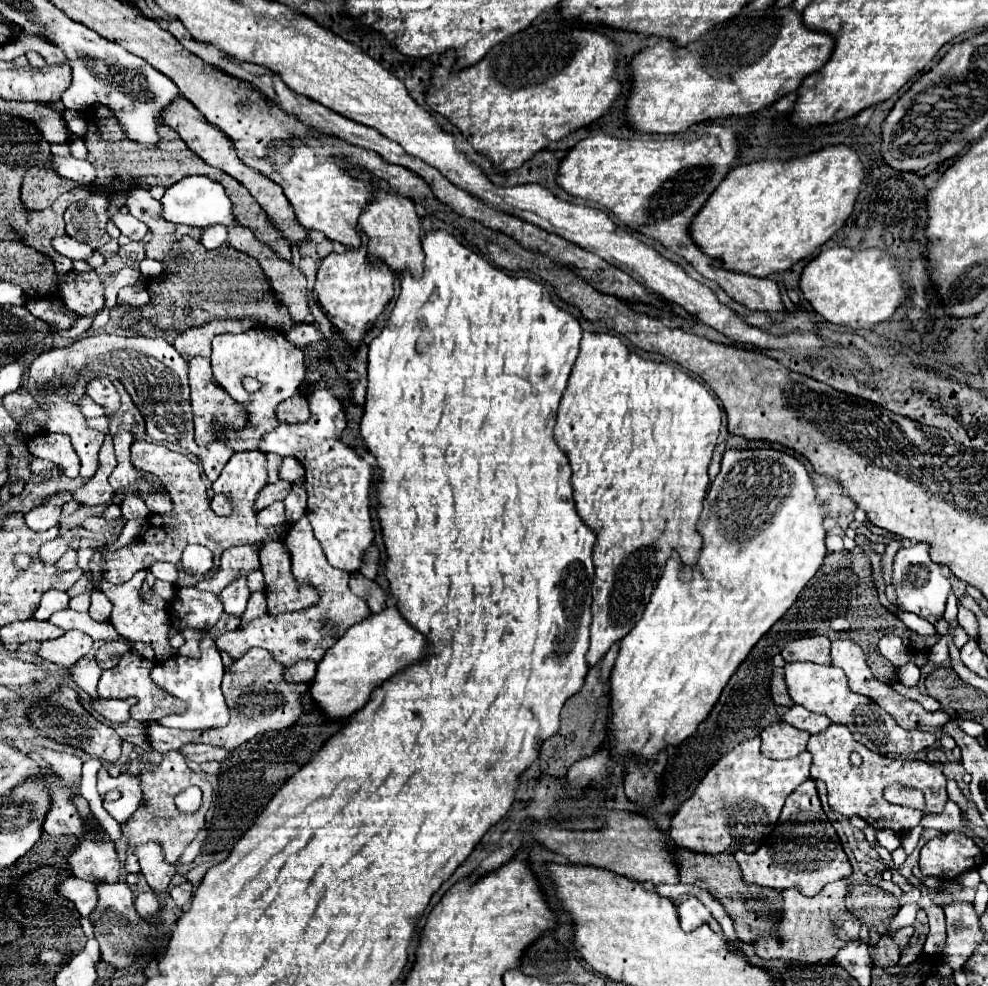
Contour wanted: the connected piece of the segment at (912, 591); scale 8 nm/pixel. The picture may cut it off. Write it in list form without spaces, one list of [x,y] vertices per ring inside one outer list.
[[[912,543],[910,547],[898,549],[898,553],[894,555],[894,563],[892,563],[892,571],[894,571],[892,585],[896,589],[896,605],[900,611],[914,613],[934,625],[944,615],[946,599],[952,593],[952,587],[946,575],[942,573],[942,565],[930,559],[928,549],[930,547],[926,543]]]

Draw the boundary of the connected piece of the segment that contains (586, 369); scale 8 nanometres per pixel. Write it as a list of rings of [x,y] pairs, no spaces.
[[[584,333],[582,343],[580,343],[580,353],[576,359],[576,365],[572,369],[568,387],[564,391],[564,397],[560,401],[558,409],[558,421],[554,427],[554,439],[558,447],[568,455],[570,467],[572,467],[572,487],[574,487],[574,501],[576,501],[576,511],[580,519],[596,533],[596,543],[594,543],[594,567],[596,567],[596,577],[592,581],[592,625],[590,625],[590,649],[586,653],[586,663],[588,667],[594,667],[600,663],[600,659],[608,653],[608,649],[624,639],[626,633],[632,631],[632,627],[638,623],[642,617],[644,607],[650,601],[650,589],[656,585],[656,579],[662,575],[666,561],[678,553],[680,561],[688,567],[692,567],[698,559],[700,547],[702,547],[702,537],[696,533],[696,521],[702,511],[702,501],[706,497],[710,479],[708,479],[708,465],[712,459],[712,451],[716,447],[718,431],[720,431],[720,419],[722,411],[712,397],[712,393],[702,385],[696,383],[692,377],[688,377],[680,369],[672,369],[664,363],[654,363],[638,357],[634,351],[630,351],[620,337],[614,335],[600,335],[600,333]]]

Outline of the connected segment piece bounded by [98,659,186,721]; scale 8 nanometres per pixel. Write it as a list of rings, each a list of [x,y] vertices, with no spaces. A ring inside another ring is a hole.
[[[140,659],[140,661],[142,661],[140,665],[118,665],[116,669],[104,671],[104,675],[100,677],[100,683],[98,683],[98,695],[100,697],[112,697],[112,699],[134,697],[136,705],[130,707],[130,717],[136,721],[158,721],[162,715],[186,711],[186,705],[180,699],[174,699],[168,691],[160,689],[152,681],[150,671],[154,669],[154,661],[148,661],[148,659]]]

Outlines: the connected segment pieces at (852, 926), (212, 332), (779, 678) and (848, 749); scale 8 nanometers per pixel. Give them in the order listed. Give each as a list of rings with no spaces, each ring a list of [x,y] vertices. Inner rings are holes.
[[[838,879],[828,883],[818,895],[806,897],[798,889],[784,891],[784,913],[778,923],[780,939],[764,937],[754,943],[756,955],[760,959],[796,959],[804,963],[824,963],[832,961],[836,953],[850,941],[858,941],[858,919],[846,911],[844,897],[848,893],[848,879]]]
[[[214,319],[210,323],[204,323],[200,327],[192,327],[186,329],[182,335],[176,337],[174,341],[174,349],[184,357],[184,359],[192,359],[196,355],[202,357],[210,357],[210,343],[212,337],[216,337],[218,333],[242,333],[248,331],[250,327],[258,327],[264,325],[260,321],[250,321],[250,319]]]
[[[774,669],[772,675],[772,699],[776,705],[784,705],[784,707],[792,707],[794,701],[790,699],[788,691],[786,691],[786,681],[784,681],[784,669]]]
[[[832,723],[824,733],[812,735],[807,743],[806,751],[812,753],[812,777],[822,779],[828,785],[828,801],[830,807],[844,817],[862,817],[875,829],[894,829],[898,835],[908,833],[922,819],[922,811],[900,805],[892,805],[884,801],[884,787],[888,783],[900,783],[906,787],[920,789],[926,797],[928,813],[940,814],[948,801],[946,795],[946,777],[944,773],[926,761],[890,759],[878,753],[868,751],[864,745],[856,743],[852,733],[842,724]],[[856,751],[862,755],[862,765],[850,763],[850,753]]]

